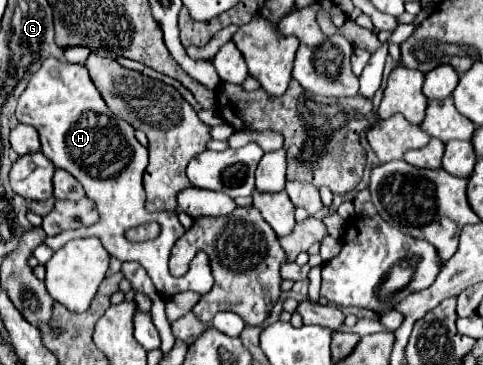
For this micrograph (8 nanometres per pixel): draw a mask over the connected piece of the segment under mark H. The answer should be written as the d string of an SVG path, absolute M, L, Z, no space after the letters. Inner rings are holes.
M47 58L41 68L31 76L27 88L19 96L17 120L23 124L29 124L37 128L41 136L41 152L57 166L67 170L71 176L79 180L79 184L85 188L87 198L91 198L101 214L99 222L91 228L81 230L67 230L57 236L47 236L43 240L45 246L49 246L53 252L63 248L73 238L99 238L103 248L119 258L135 260L139 262L147 274L151 276L157 292L161 296L173 296L177 292L193 290L193 292L209 292L213 286L213 276L209 268L209 260L205 252L197 252L195 258L189 264L189 270L185 276L173 276L167 268L171 248L175 242L185 234L185 228L177 220L175 212L147 212L145 210L145 190L143 190L143 172L147 166L147 148L141 146L135 138L135 128L117 118L103 98L99 96L95 84L91 82L85 66L81 64L69 64L61 62L57 58ZM147 222L159 222L161 234L155 240L147 242L127 242L125 230L135 228Z

